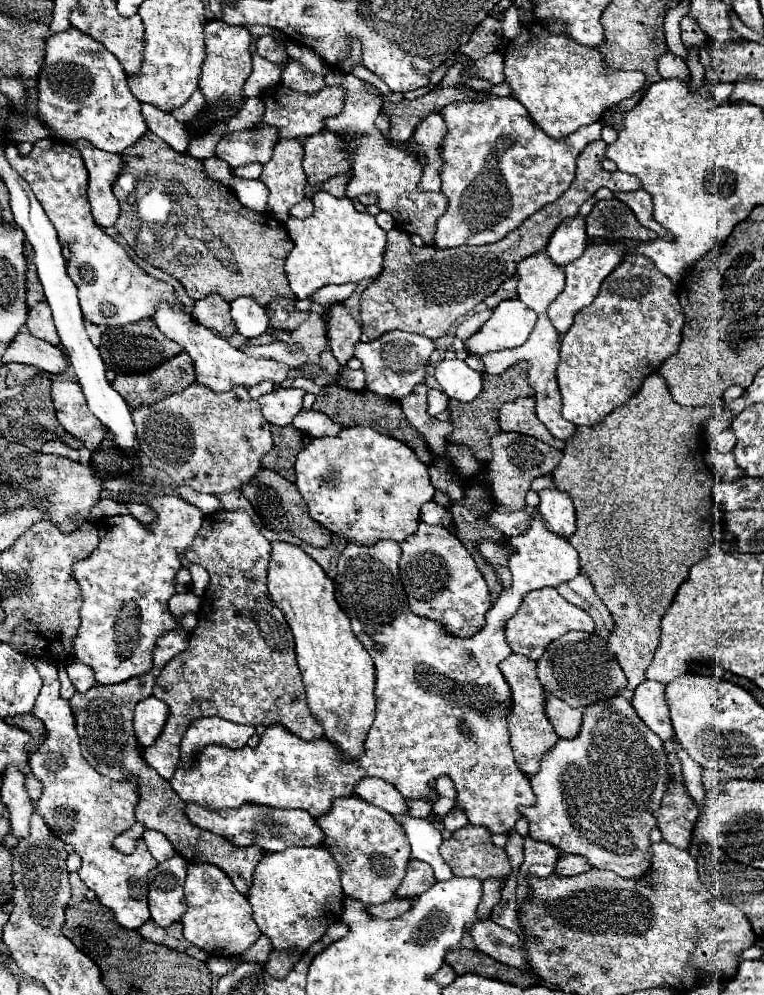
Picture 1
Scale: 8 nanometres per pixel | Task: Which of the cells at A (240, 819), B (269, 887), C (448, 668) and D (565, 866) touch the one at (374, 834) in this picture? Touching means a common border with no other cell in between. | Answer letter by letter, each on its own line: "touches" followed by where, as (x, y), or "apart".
A: touches (321, 830)
B: touches (338, 865)
C: touches (333, 801)
D: apart

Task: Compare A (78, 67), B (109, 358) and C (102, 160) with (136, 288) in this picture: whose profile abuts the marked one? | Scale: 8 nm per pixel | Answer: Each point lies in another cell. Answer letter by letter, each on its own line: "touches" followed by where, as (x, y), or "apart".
A: touches (61, 139)
B: touches (129, 323)
C: touches (85, 168)

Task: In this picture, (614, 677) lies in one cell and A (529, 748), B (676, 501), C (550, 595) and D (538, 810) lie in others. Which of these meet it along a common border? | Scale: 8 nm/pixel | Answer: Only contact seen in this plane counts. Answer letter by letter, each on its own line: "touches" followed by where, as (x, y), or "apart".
A: touches (537, 677)
B: touches (617, 662)
C: touches (560, 636)
D: touches (602, 699)

